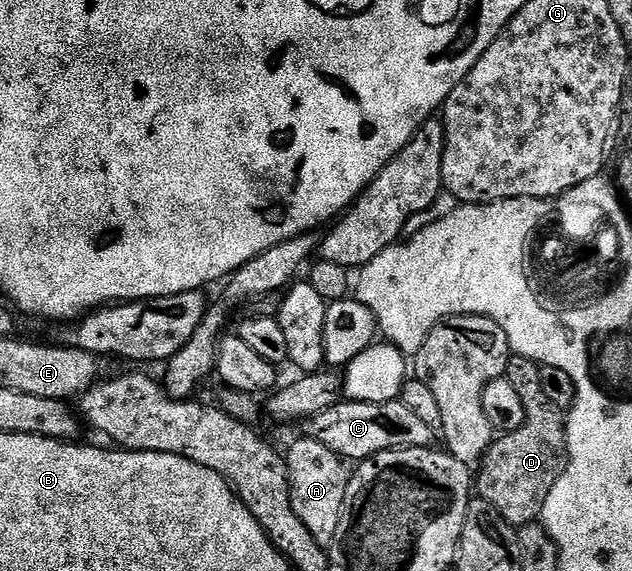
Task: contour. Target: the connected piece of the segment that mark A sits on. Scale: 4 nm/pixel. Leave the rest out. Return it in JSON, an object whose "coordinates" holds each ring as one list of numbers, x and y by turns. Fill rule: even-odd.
{"coordinates":[[300,438,284,453,289,468,291,506,299,514,299,522,311,530,315,542,328,550,335,542,335,530,339,530,339,518,343,514,343,502,347,498,350,469,346,461,336,456,323,442,312,438]]}

